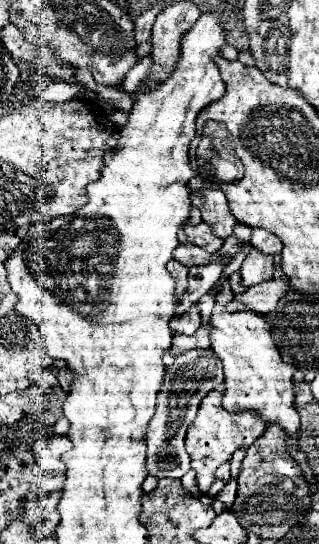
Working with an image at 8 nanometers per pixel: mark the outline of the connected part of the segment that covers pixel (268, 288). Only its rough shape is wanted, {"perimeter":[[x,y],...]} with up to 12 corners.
{"perimeter":[[268,280],[238,294],[228,312],[268,314],[288,280]]}

